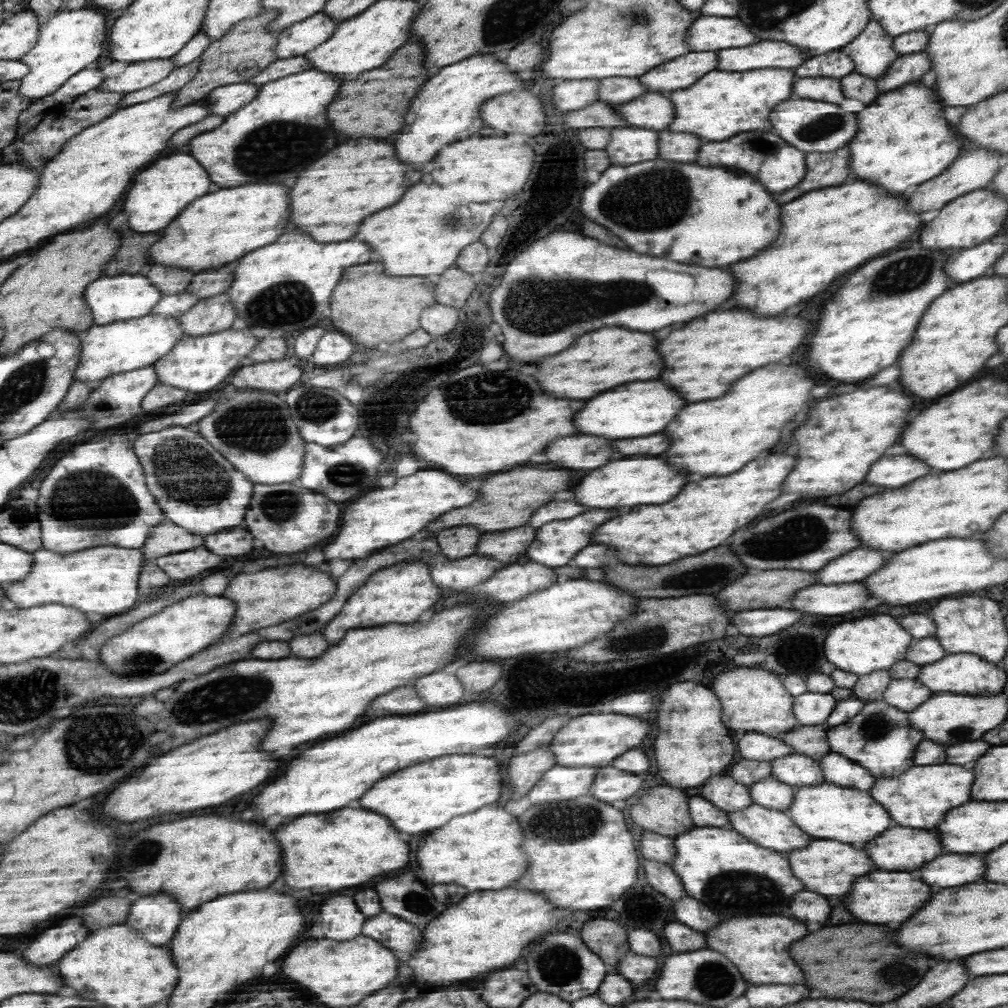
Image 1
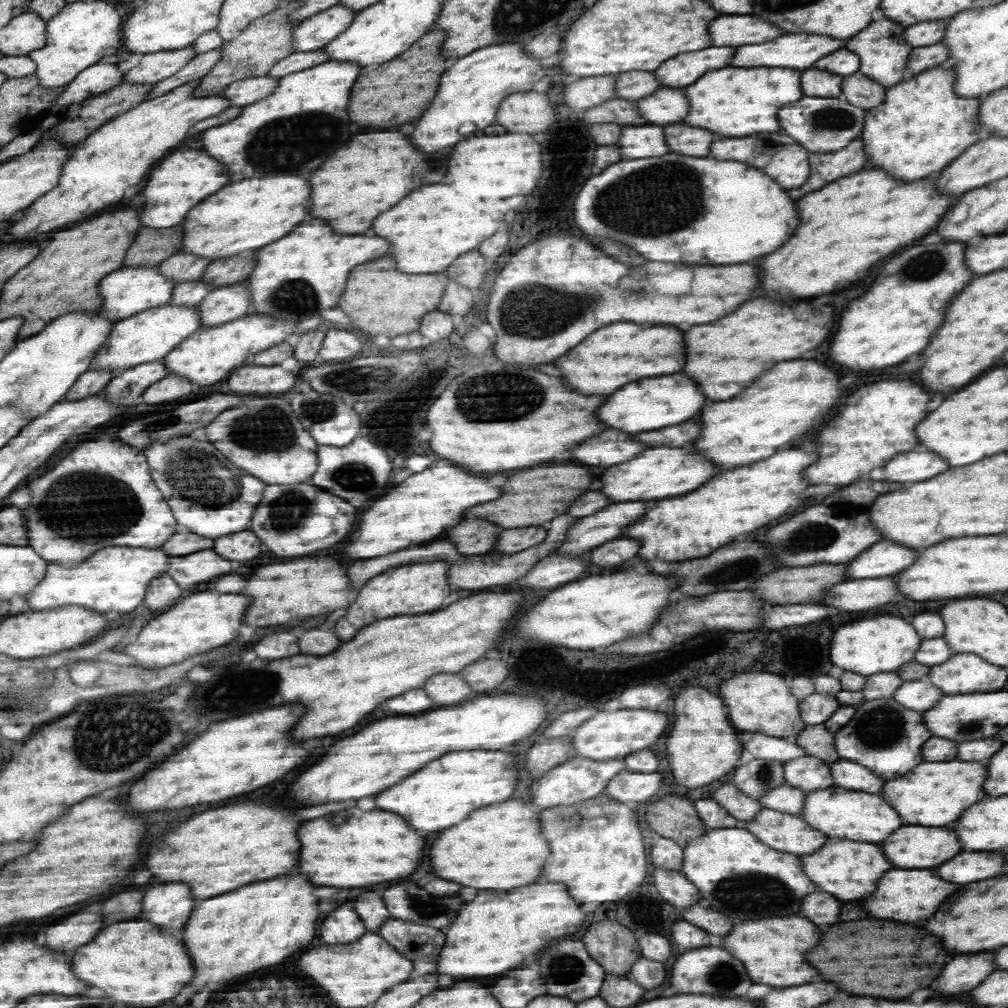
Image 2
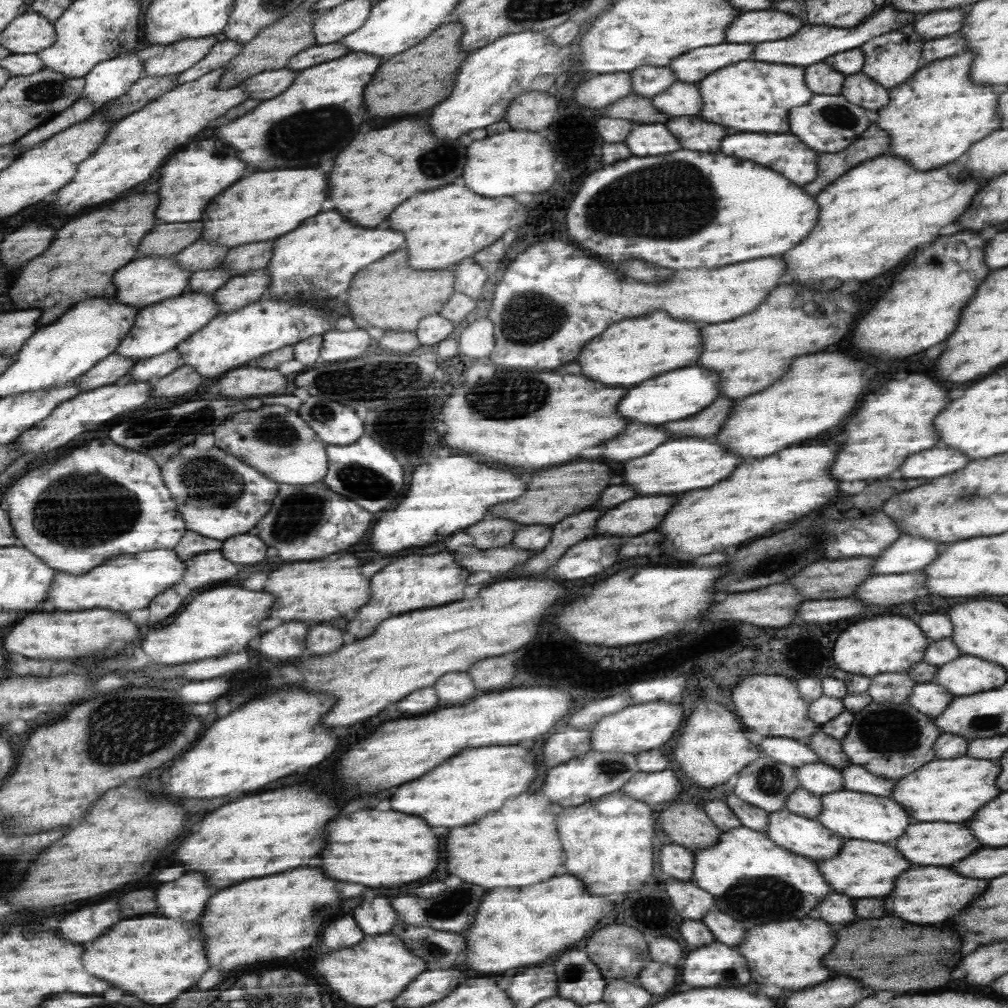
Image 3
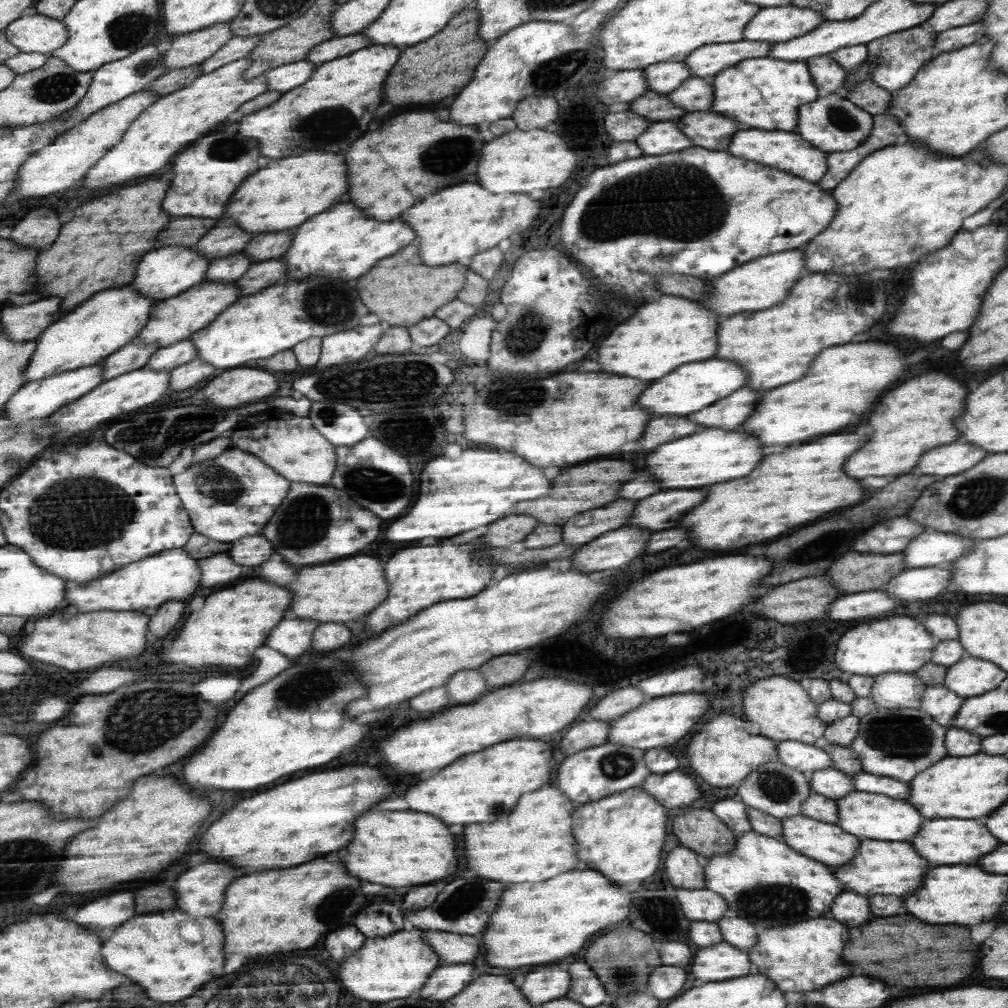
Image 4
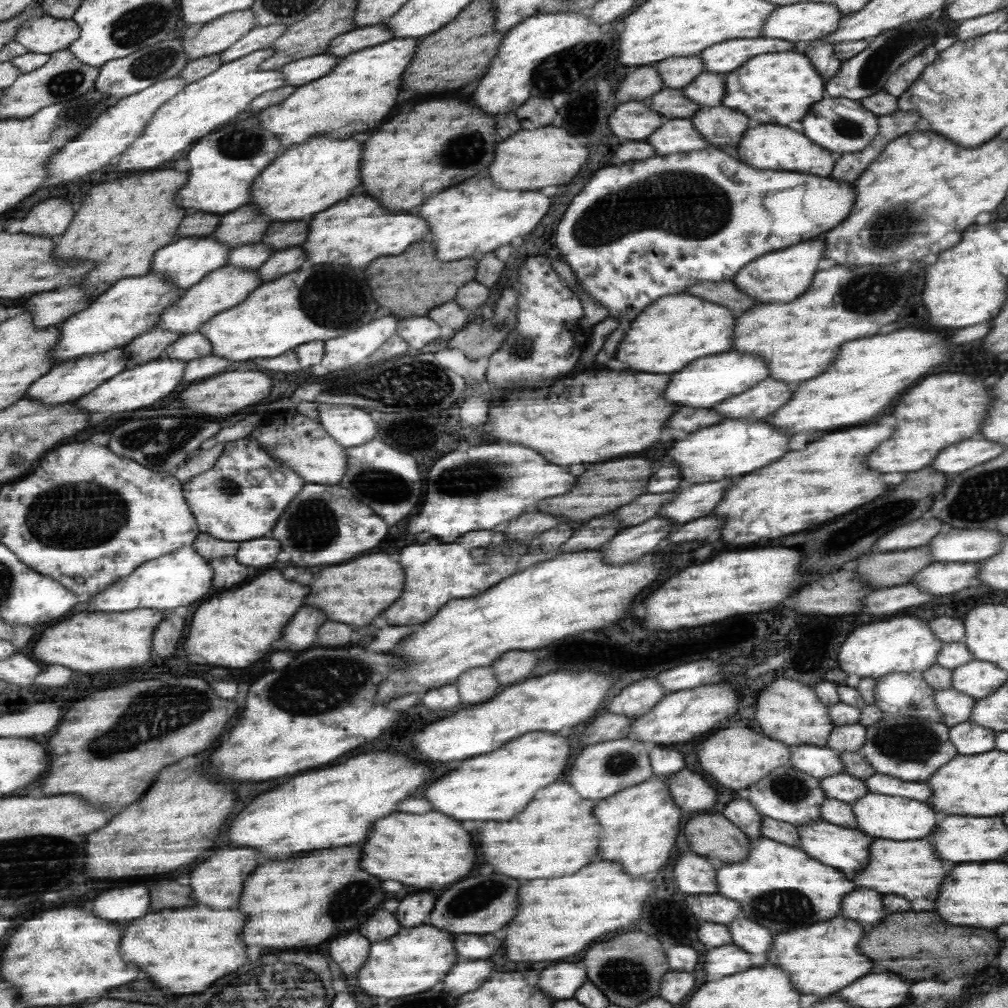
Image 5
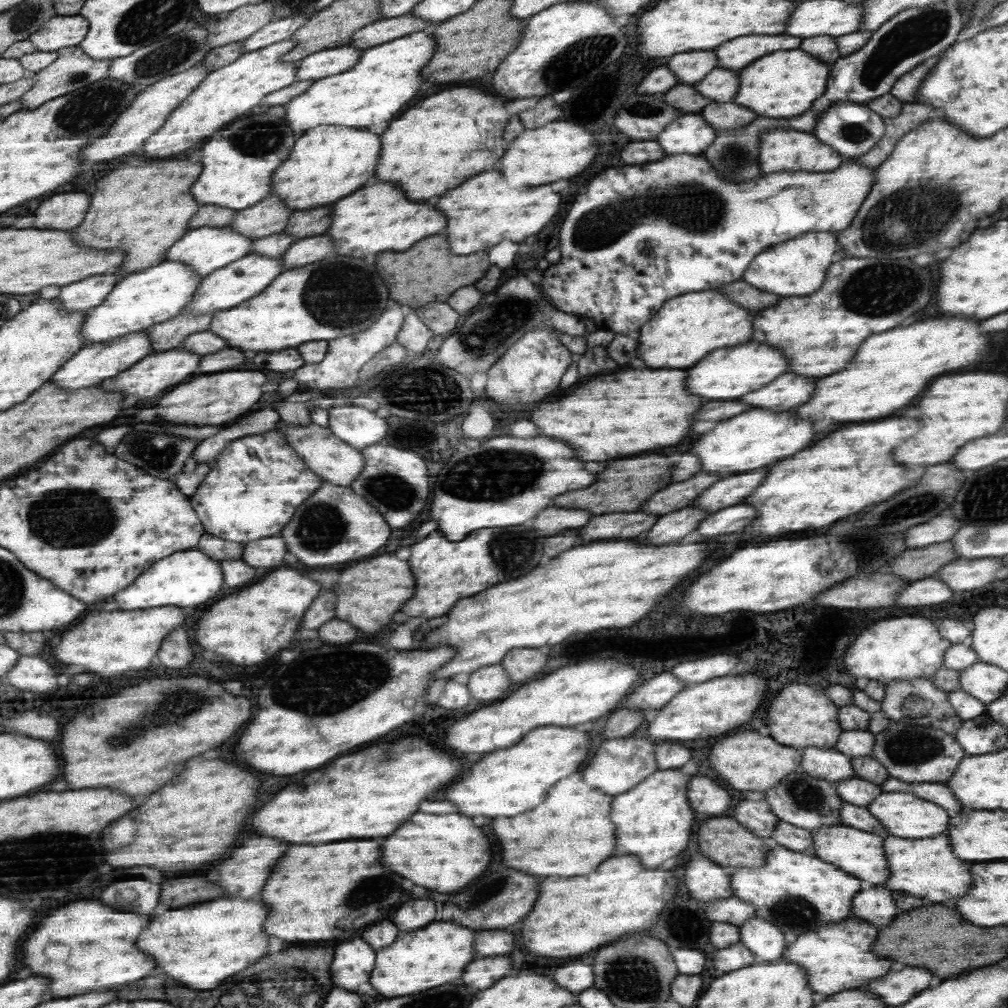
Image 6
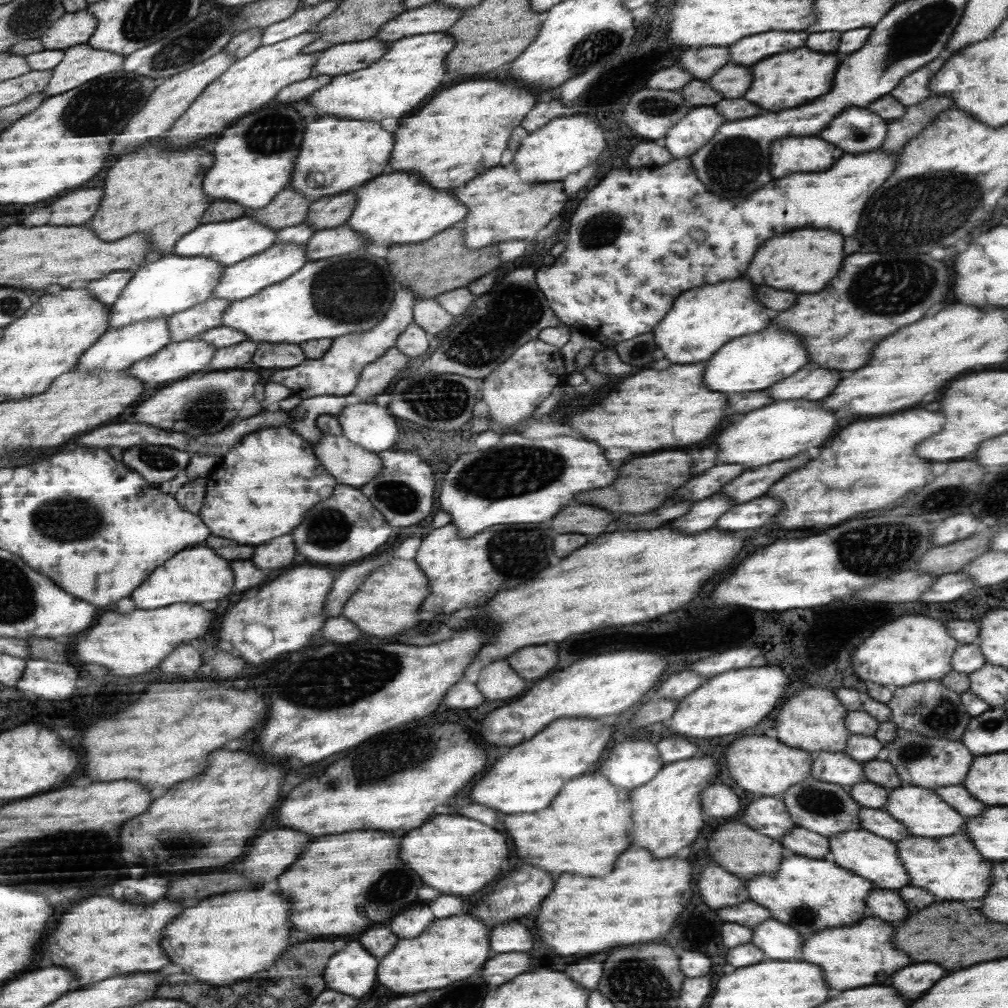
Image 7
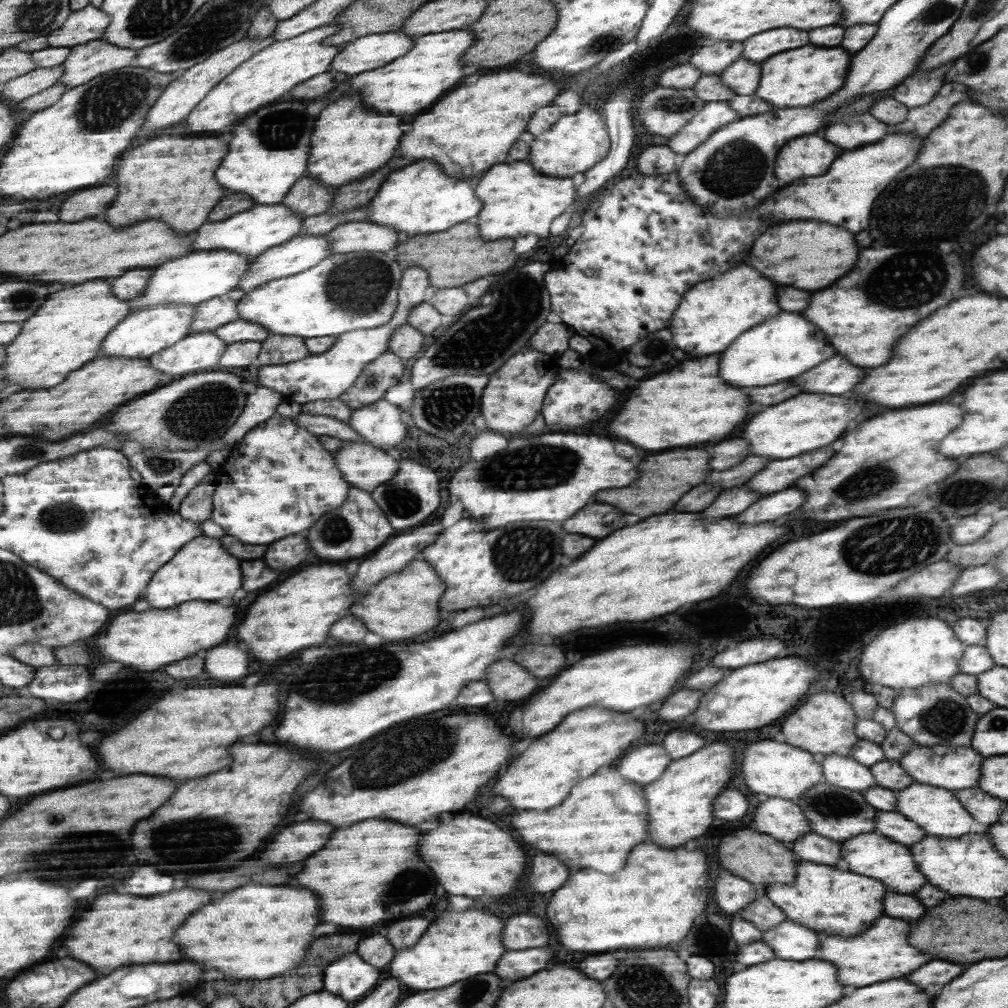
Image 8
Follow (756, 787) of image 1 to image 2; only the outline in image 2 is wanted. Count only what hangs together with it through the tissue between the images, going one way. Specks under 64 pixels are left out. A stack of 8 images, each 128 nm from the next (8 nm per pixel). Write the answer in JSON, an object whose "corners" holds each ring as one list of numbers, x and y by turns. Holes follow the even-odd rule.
{"corners":[[788,783,781,784,766,792,759,801,764,808,801,816,804,810,806,791,794,788]]}

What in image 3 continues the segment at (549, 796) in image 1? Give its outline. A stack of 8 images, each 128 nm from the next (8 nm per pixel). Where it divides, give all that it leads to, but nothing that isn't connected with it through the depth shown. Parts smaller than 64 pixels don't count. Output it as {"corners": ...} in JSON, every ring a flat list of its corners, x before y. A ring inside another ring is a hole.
{"corners":[[590,750,578,759,569,760,548,770,544,792,550,796,550,800,562,804,562,806,580,806,594,799,600,799,606,795,612,795,621,790,623,786,635,774,639,773,637,755,620,751]]}

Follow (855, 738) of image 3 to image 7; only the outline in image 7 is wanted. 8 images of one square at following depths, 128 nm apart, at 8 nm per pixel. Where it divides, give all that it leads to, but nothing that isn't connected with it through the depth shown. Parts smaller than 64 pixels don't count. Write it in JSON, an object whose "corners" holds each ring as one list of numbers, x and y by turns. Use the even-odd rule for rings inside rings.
{"corners":[[903,729,898,731,895,741,886,744,885,748,889,752,887,761,894,765,903,780,901,787,938,788,962,784,970,770,970,758,974,760,974,754,970,756,970,749,961,740,932,738]]}

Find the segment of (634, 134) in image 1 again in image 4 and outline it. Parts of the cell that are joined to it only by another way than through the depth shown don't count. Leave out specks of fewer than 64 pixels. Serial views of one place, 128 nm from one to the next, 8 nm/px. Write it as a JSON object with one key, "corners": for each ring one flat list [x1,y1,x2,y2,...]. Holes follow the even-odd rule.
{"corners":[[654,122,648,132,638,136,638,146,646,156,660,156,670,152,680,152,684,148,694,146,692,140,680,132,676,122]]}

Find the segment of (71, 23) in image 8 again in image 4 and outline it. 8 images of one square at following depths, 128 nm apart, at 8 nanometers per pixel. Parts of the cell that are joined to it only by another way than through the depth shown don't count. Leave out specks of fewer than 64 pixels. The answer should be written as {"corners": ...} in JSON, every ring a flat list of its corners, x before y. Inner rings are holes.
{"corners":[[33,11,16,20,4,36,22,52,50,54,65,46,69,30,62,21]]}

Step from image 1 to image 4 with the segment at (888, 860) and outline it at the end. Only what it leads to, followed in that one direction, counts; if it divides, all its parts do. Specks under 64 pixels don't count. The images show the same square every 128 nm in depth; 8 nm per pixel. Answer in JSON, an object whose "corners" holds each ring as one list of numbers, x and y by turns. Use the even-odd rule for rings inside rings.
{"corners":[[926,820,926,828,922,828,922,836,914,840,918,848,922,848,922,856,930,860,930,864,976,864,988,852,994,852,1000,844,982,820]]}

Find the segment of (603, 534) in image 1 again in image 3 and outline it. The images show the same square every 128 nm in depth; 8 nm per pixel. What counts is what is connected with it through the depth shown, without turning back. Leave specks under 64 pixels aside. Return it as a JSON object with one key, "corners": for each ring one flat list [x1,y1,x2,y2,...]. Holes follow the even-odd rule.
{"corners":[[824,442,784,448,774,456,742,464,730,480,714,484,714,488,686,492,658,526,658,532,666,536,662,544,664,554,668,556,670,552,670,558,692,560,702,554,768,536,776,524,792,522,826,508,838,498,838,480,830,476,836,452,838,446,828,446]]}

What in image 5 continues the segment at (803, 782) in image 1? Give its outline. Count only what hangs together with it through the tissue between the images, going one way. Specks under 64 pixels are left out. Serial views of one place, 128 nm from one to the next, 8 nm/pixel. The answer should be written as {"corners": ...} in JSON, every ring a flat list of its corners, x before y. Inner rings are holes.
{"corners":[[848,773,820,778,820,787,824,789,827,798,834,798,845,803,856,802,869,792,862,779]]}

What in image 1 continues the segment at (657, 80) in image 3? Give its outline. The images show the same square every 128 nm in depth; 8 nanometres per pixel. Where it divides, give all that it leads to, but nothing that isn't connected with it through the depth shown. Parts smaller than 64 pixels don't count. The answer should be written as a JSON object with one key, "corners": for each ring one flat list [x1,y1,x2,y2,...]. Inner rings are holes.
{"corners":[[614,76,610,80,600,80,598,98,610,104,624,104,642,96,644,92,646,92,646,86,638,78]]}

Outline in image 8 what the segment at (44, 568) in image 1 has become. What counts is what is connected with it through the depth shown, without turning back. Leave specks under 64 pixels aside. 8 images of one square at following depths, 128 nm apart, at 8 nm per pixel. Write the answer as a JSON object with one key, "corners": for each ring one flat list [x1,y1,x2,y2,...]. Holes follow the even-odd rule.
{"corners":[[200,535,187,542,181,551,170,559,166,568,157,571,149,584,145,598,152,608,172,608,190,600,222,600,232,598,238,588,242,588,240,560,226,552,220,539]]}

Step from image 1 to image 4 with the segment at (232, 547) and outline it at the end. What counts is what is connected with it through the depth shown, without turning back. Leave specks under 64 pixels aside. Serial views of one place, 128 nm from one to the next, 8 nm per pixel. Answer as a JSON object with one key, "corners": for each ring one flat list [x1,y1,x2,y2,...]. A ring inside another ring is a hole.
{"corners":[[246,536,246,540,236,540,232,544,234,544,234,552,228,554,236,564,242,566,260,566,274,552,270,540,266,540,264,536]]}

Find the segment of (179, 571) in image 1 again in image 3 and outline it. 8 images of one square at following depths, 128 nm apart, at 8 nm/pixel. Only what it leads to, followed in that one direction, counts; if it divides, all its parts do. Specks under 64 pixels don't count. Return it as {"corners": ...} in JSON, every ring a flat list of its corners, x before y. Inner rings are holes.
{"corners":[[208,552,202,556,188,558,186,564,190,564,190,576,186,576,186,580,182,582,186,582,185,585,189,588,234,580,238,574,238,566,226,560,220,552]]}

